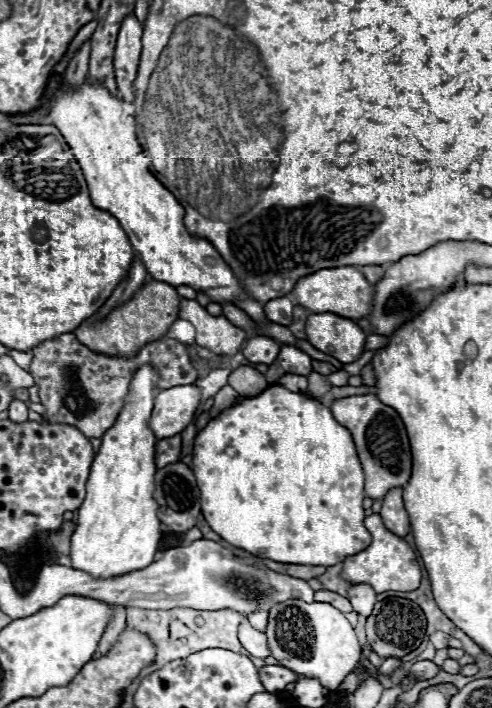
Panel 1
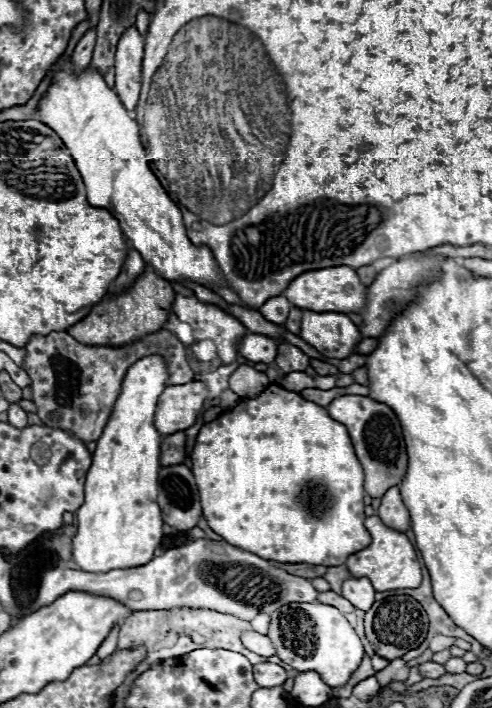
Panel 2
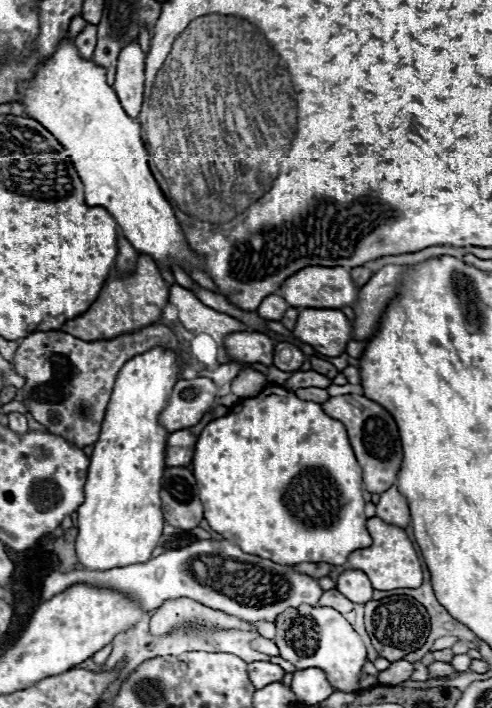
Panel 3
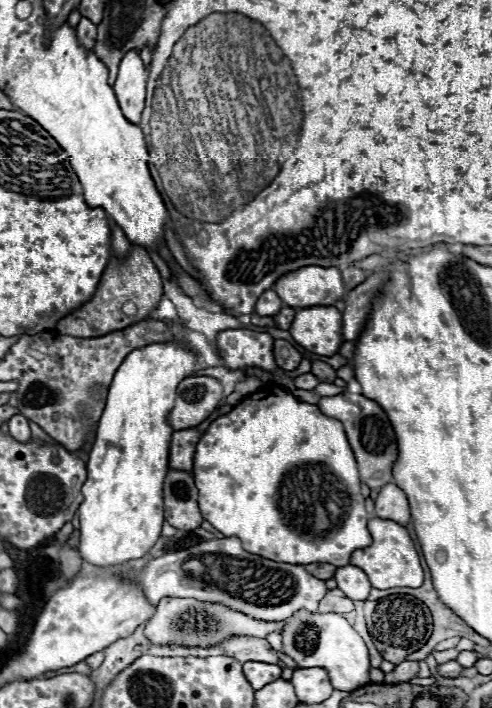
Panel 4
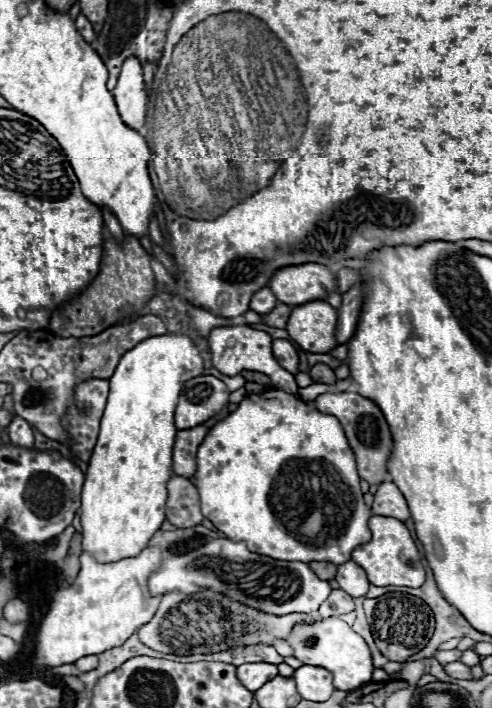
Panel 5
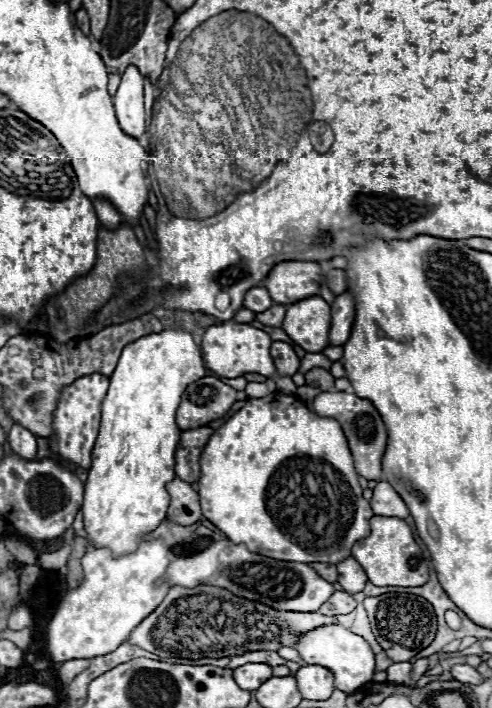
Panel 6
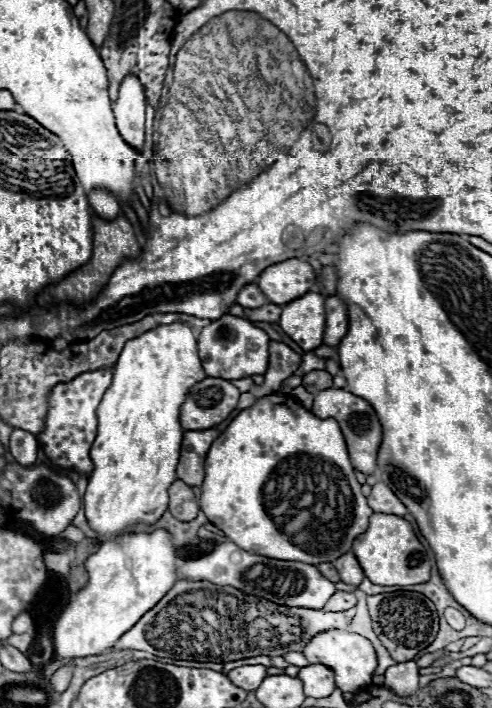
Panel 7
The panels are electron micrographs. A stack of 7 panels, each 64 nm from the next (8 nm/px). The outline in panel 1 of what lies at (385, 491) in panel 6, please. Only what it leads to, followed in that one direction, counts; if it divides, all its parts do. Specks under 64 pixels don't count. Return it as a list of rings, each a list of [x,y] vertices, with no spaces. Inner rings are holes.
[[[392,488],[384,500],[382,500],[382,510],[380,510],[382,522],[384,526],[398,534],[398,536],[406,536],[410,532],[410,522],[408,522],[408,514],[404,510],[402,504],[402,488]]]

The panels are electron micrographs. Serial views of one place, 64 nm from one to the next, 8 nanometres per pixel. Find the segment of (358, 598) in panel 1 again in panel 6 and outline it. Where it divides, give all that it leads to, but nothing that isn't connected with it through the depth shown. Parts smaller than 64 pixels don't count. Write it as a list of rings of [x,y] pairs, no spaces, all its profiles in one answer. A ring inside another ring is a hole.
[[[352,556],[338,562],[336,566],[338,566],[338,582],[342,584],[342,588],[346,592],[356,594],[356,592],[364,590],[364,584],[368,582],[368,578],[366,578],[362,566]]]

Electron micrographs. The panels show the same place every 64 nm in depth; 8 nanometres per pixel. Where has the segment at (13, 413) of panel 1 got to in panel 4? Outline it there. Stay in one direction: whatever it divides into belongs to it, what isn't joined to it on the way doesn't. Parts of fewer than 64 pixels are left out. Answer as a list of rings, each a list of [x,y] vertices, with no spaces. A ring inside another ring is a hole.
[[[16,414],[10,418],[8,422],[8,428],[10,428],[10,436],[18,442],[28,442],[30,440],[30,426],[28,426],[28,420],[22,416],[22,414]]]

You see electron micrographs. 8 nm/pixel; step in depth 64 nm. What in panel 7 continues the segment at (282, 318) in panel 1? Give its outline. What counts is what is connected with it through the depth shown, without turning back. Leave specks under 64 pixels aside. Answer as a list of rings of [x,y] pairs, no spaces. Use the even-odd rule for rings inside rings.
[[[252,282],[252,284],[246,284],[246,286],[238,292],[236,302],[238,302],[240,306],[262,306],[262,304],[268,302],[268,300],[266,300],[264,294],[260,292],[258,284]]]

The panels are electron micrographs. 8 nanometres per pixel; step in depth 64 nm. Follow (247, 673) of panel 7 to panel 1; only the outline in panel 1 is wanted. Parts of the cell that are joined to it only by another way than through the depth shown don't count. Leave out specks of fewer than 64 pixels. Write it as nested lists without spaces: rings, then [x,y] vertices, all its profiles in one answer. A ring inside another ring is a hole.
[[[270,664],[270,666],[258,668],[258,678],[260,678],[260,682],[262,682],[262,686],[264,686],[266,690],[280,692],[280,690],[284,690],[286,684],[296,682],[298,676],[296,676],[292,670],[284,668],[284,666],[274,666],[274,664]]]

